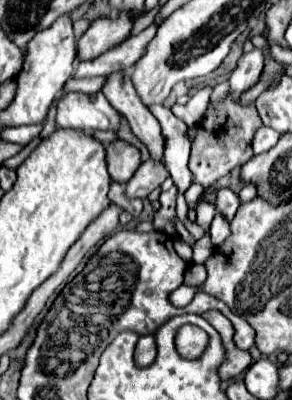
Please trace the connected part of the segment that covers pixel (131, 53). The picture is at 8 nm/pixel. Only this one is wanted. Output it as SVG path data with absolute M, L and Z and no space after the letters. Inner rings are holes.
M152 22L148 28L144 28L140 34L128 38L124 44L120 44L120 48L112 48L112 52L104 52L104 56L98 56L96 60L86 60L80 62L76 66L74 76L106 76L108 72L114 70L130 70L136 60L140 60L140 56L144 54L148 40L154 38L158 30L158 24Z

